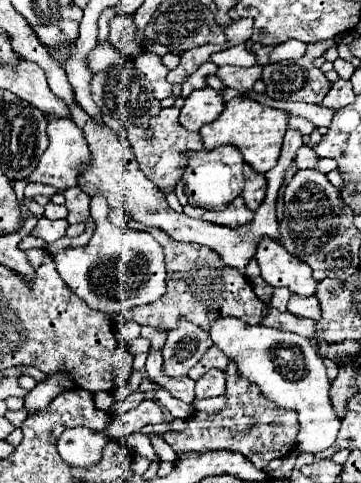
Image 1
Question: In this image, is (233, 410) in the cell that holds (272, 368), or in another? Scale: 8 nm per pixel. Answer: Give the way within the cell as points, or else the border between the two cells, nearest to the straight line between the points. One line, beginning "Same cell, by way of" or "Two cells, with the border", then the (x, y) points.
Two cells, with the border (234, 363), (237, 365), (240, 375), (243, 375), (248, 381), (255, 383), (260, 388), (264, 397), (267, 397), (281, 408), (289, 409)

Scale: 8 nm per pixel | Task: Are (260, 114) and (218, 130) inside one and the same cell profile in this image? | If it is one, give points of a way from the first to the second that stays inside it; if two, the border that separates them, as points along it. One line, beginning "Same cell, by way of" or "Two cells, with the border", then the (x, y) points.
Same cell, by way of (256, 113)

